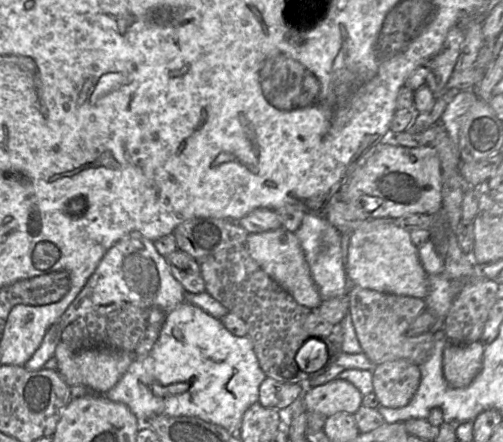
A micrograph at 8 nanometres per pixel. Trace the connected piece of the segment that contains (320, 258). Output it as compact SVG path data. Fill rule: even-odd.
M314 212L305 213L299 228L294 233L300 241L321 300L346 295L347 283L351 283L348 281L342 256L342 233L324 215Z

